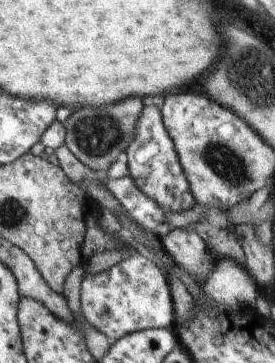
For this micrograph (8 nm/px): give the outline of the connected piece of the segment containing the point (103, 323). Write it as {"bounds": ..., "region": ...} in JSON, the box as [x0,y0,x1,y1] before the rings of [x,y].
{"bounds":[79,250,175,341],"region":[[[143,250],[95,276],[84,276],[79,303],[81,318],[110,341],[136,331],[169,329],[175,318],[169,284],[161,272],[161,265]]]}

